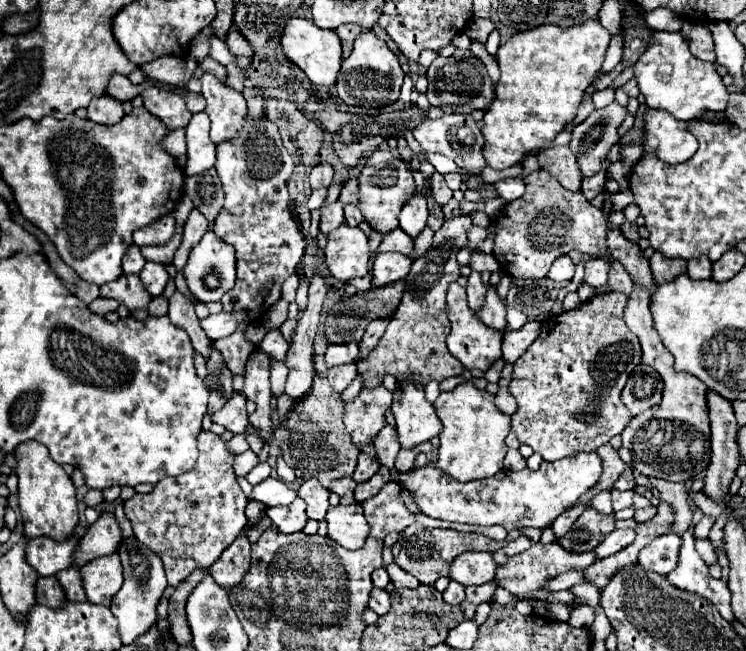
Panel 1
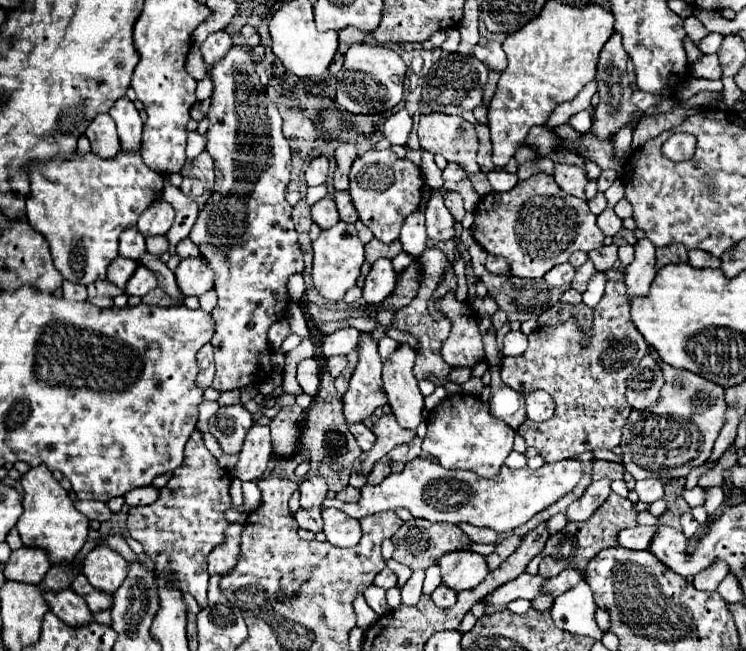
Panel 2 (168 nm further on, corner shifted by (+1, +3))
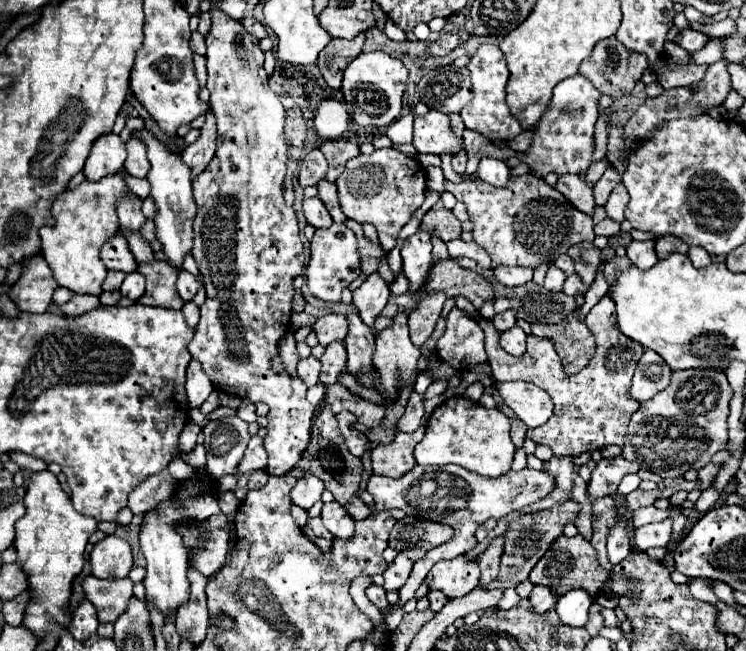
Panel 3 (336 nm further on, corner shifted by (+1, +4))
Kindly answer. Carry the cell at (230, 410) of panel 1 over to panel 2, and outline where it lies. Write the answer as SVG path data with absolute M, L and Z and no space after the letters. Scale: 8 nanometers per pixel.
M243 404L223 406L217 416L209 420L211 434L221 442L225 454L235 454L241 450L247 430L253 426L253 414Z

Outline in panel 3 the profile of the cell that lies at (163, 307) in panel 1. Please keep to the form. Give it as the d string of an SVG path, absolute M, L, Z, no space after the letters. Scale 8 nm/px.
M151 261L151 263L139 263L137 271L147 281L147 291L139 299L139 303L169 307L169 309L183 307L183 299L177 295L177 289L175 289L175 281L177 281L175 269L171 269L163 261Z

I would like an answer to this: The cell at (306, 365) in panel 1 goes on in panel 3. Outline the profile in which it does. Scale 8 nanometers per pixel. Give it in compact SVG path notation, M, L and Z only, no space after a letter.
M309 355L307 359L301 359L299 365L297 365L297 375L303 379L303 383L307 387L313 387L319 383L319 369L321 369L321 363L319 359L315 359L313 355Z

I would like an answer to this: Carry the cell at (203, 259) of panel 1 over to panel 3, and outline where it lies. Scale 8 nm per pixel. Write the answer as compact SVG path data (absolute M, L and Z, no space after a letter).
M187 271L179 273L179 277L177 277L177 291L179 291L179 297L183 301L191 301L195 297L195 293L197 293L199 287L201 287L201 283L197 281L197 277L193 277Z

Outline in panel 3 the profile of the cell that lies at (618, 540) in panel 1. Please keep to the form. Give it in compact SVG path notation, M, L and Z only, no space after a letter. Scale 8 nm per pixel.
M671 521L661 523L649 523L639 529L635 529L633 535L633 547L639 551L647 551L651 547L667 547L671 539Z

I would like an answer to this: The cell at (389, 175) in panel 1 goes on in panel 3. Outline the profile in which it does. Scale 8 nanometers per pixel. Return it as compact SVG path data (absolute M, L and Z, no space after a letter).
M375 149L371 155L357 155L355 159L347 161L345 171L337 177L335 185L339 191L341 211L357 221L357 223L371 223L379 233L379 241L383 251L391 251L397 243L399 231L413 213L425 201L425 171L417 163L417 159L399 153L397 149Z

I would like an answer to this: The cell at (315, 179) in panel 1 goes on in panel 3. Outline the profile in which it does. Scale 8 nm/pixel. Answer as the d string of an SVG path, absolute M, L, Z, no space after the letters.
M311 149L305 155L303 165L299 167L299 185L301 187L317 185L321 179L325 179L325 171L327 171L325 155L319 149Z

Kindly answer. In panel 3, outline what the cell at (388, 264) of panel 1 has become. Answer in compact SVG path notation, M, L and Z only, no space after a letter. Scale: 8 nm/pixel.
M377 273L369 275L367 281L353 291L353 305L357 307L361 319L363 319L369 327L373 327L375 317L377 317L377 315L383 311L383 307L387 305L389 295L391 295L391 293L389 293L387 283L385 283Z

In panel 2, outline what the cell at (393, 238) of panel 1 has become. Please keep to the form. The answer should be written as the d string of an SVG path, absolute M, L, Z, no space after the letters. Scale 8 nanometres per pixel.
M373 238L369 244L365 244L365 258L369 262L375 262L377 258L395 258L401 252L401 242L393 240L391 244L383 244L377 238Z

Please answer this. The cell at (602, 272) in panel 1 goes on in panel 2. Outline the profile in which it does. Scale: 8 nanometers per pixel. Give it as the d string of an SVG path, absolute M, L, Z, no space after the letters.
M587 260L583 266L577 268L577 274L575 274L573 282L571 282L571 288L575 288L577 292L585 292L585 286L587 286L587 282L595 276L595 272L597 272L597 270L595 270L593 262Z

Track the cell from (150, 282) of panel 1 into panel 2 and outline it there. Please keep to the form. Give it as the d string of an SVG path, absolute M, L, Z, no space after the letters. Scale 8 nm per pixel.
M139 264L133 278L131 278L131 282L127 284L125 292L131 294L131 296L145 296L155 288L157 288L157 276L147 266Z

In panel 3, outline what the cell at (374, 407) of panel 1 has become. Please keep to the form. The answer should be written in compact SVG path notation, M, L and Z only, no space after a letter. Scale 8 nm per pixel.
M351 311L347 315L349 321L349 331L345 337L345 347L347 347L347 371L355 375L357 369L371 369L373 361L373 347L375 347L375 337L373 331L361 321L359 313Z

